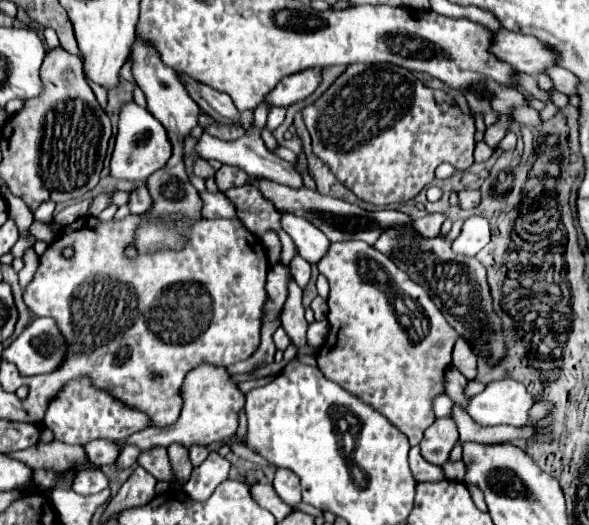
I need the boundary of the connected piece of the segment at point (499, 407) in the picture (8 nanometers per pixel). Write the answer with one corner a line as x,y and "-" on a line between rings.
502,379
490,383
480,395
470,399
468,413
480,425
530,425
538,429
548,429
552,425
550,417
530,421
530,409
534,397
524,389
522,383
512,379

